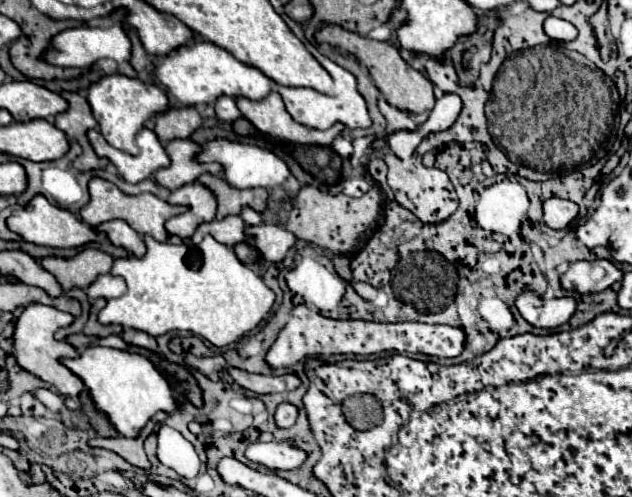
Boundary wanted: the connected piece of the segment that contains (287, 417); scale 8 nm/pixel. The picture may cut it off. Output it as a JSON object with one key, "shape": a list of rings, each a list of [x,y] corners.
{"shape":[[[284,402],[284,404],[280,404],[280,406],[276,408],[274,420],[276,420],[276,426],[278,426],[278,428],[290,428],[290,426],[296,422],[296,416],[298,416],[296,406]]]}

